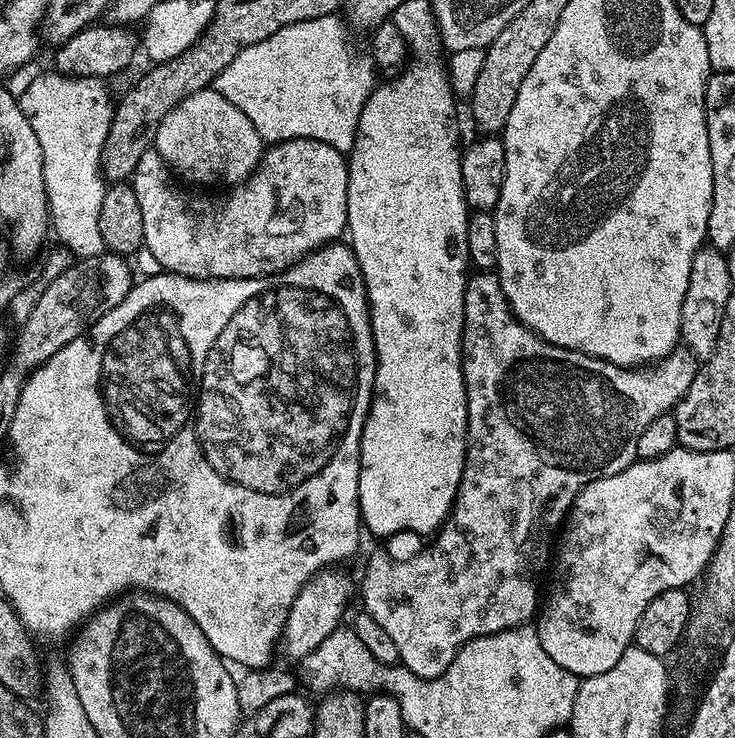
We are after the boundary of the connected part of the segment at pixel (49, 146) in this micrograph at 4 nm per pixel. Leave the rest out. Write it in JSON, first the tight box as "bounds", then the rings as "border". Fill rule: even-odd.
{"bounds":[18,72,115,259],"border":[[[50,72],[36,77],[18,96],[20,109],[42,147],[43,182],[47,192],[51,227],[58,236],[57,241],[79,259],[100,256],[106,250],[99,229],[99,211],[107,183],[100,166],[102,147],[113,122],[115,103],[111,100],[105,84],[107,83],[97,76],[66,76],[63,73]]]}

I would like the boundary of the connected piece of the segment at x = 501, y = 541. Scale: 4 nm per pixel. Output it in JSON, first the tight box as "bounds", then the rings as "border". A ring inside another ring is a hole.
{"bounds":[358,270,698,680],"border":[[[480,270],[475,274],[469,275],[466,294],[464,295],[464,333],[462,334],[460,349],[464,352],[464,385],[466,386],[466,398],[468,399],[468,449],[466,450],[466,458],[464,459],[462,482],[458,486],[456,500],[452,503],[452,511],[449,512],[448,518],[444,522],[444,527],[431,537],[430,543],[432,543],[432,545],[430,545],[429,548],[424,548],[421,552],[414,553],[409,560],[391,560],[384,552],[374,553],[373,556],[369,558],[368,565],[364,568],[364,581],[362,581],[361,584],[359,581],[358,584],[358,596],[361,596],[361,598],[364,599],[364,604],[362,604],[363,611],[368,612],[370,618],[374,618],[374,622],[378,622],[378,626],[382,626],[382,630],[386,630],[386,634],[390,634],[390,639],[393,640],[394,646],[398,646],[398,654],[400,655],[399,663],[401,665],[405,664],[405,666],[409,668],[409,673],[411,673],[412,676],[417,676],[423,680],[433,680],[434,678],[441,676],[450,666],[450,662],[454,662],[454,658],[458,654],[460,647],[466,642],[475,639],[476,636],[493,636],[494,633],[501,632],[507,628],[518,628],[527,625],[529,621],[537,615],[538,596],[536,600],[536,587],[540,584],[540,571],[543,570],[544,563],[546,563],[545,568],[549,563],[550,553],[554,548],[554,537],[557,535],[558,529],[563,525],[568,515],[568,509],[571,508],[573,502],[575,502],[576,496],[580,493],[580,489],[584,488],[592,480],[606,478],[610,474],[618,474],[622,470],[626,470],[630,467],[631,464],[636,463],[638,459],[638,438],[642,438],[642,430],[646,430],[646,426],[650,426],[650,422],[654,422],[654,418],[671,413],[673,409],[675,409],[676,403],[683,398],[686,394],[686,390],[690,390],[690,382],[694,382],[694,374],[698,367],[696,357],[687,350],[672,352],[668,356],[665,356],[663,360],[657,360],[656,363],[651,366],[623,368],[617,364],[606,362],[602,358],[594,358],[590,354],[582,354],[581,352],[575,352],[574,350],[563,348],[562,346],[554,347],[554,345],[541,339],[535,332],[531,332],[529,328],[525,327],[522,321],[517,320],[515,314],[512,312],[511,306],[508,304],[508,299],[504,297],[504,291],[500,285],[500,277],[488,270]]]}

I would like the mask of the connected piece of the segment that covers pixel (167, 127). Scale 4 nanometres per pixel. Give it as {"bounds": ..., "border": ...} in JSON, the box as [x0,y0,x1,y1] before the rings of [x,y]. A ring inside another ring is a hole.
{"bounds":[154,86,266,186],"border":[[[209,86],[182,98],[166,118],[162,118],[162,126],[158,126],[158,134],[154,151],[165,160],[169,169],[181,181],[189,180],[192,184],[228,184],[235,186],[244,183],[260,166],[260,160],[266,151],[266,141],[258,134],[254,122],[230,102],[230,98],[222,98],[215,87]]]}

